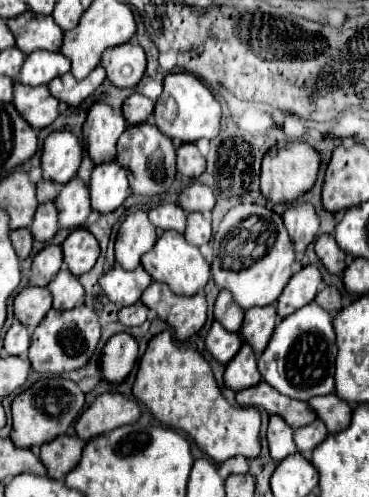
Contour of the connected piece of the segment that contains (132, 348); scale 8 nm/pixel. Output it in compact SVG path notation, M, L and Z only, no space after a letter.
M117 333L103 349L101 371L109 383L121 383L137 363L137 341L129 333Z

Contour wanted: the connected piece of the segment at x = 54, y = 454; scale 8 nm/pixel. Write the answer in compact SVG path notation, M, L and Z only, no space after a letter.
M63 435L41 445L41 461L47 465L47 471L53 475L53 479L63 479L73 467L77 467L83 447L83 439Z

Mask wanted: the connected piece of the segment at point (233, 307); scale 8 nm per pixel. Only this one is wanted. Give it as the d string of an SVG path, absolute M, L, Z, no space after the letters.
M223 289L215 301L215 321L219 321L229 331L239 331L243 323L243 309L233 301L233 295Z

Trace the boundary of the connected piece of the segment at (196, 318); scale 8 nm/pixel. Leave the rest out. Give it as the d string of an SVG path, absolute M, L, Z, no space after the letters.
M151 283L141 301L175 329L179 341L193 337L207 321L205 295L175 295L165 283Z

